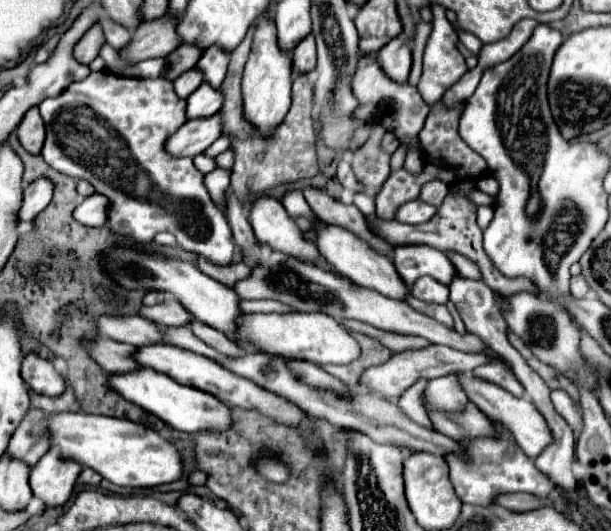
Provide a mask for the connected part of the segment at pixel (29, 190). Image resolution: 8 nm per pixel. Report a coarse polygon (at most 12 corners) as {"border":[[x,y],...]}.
{"border":[[41,178],[23,192],[17,220],[31,222],[49,204],[53,184]]}

